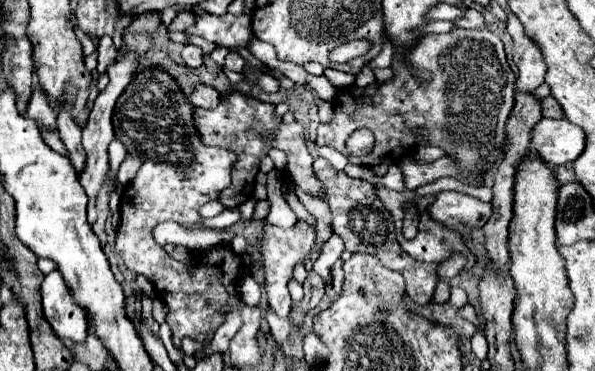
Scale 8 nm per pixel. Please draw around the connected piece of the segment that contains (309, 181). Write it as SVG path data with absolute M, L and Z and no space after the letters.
M293 120L291 124L281 122L273 132L265 132L263 138L267 138L267 142L273 148L279 148L287 154L285 174L299 190L303 190L309 196L325 198L323 186L311 168L313 156L305 146L303 126L297 120Z

